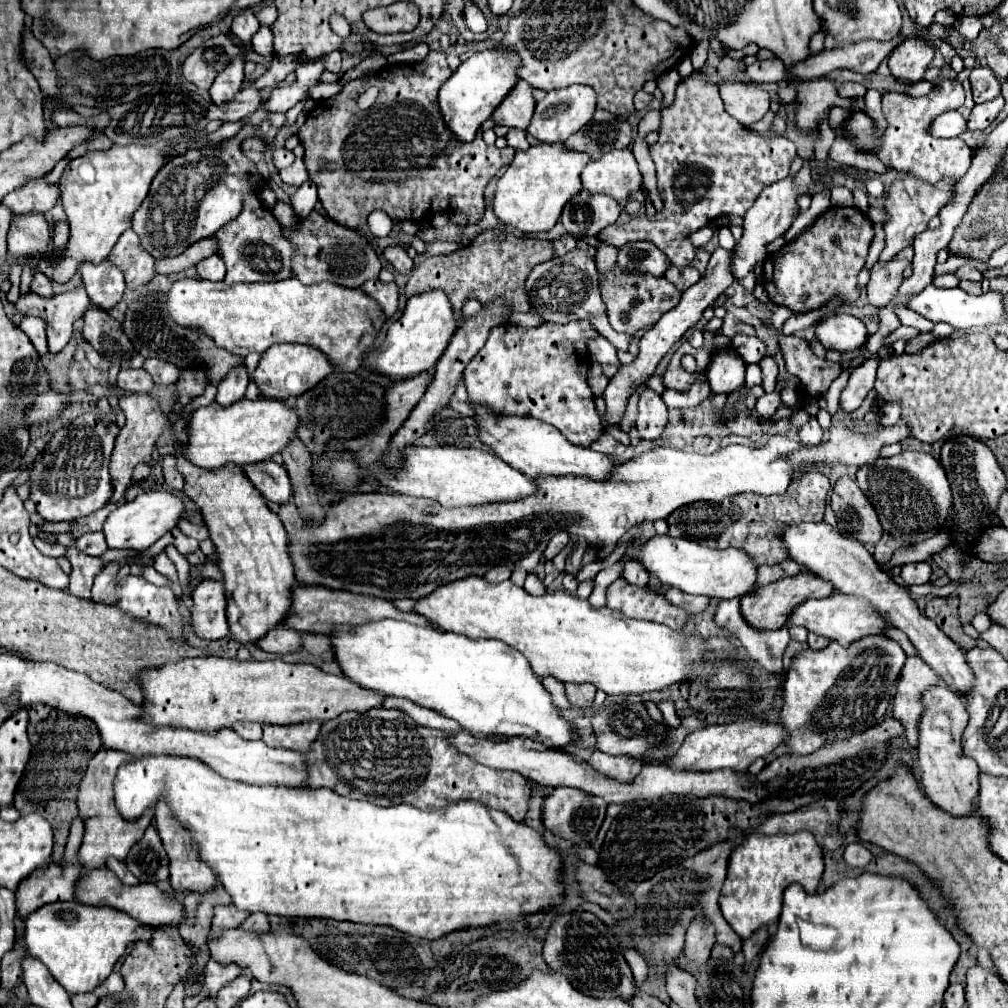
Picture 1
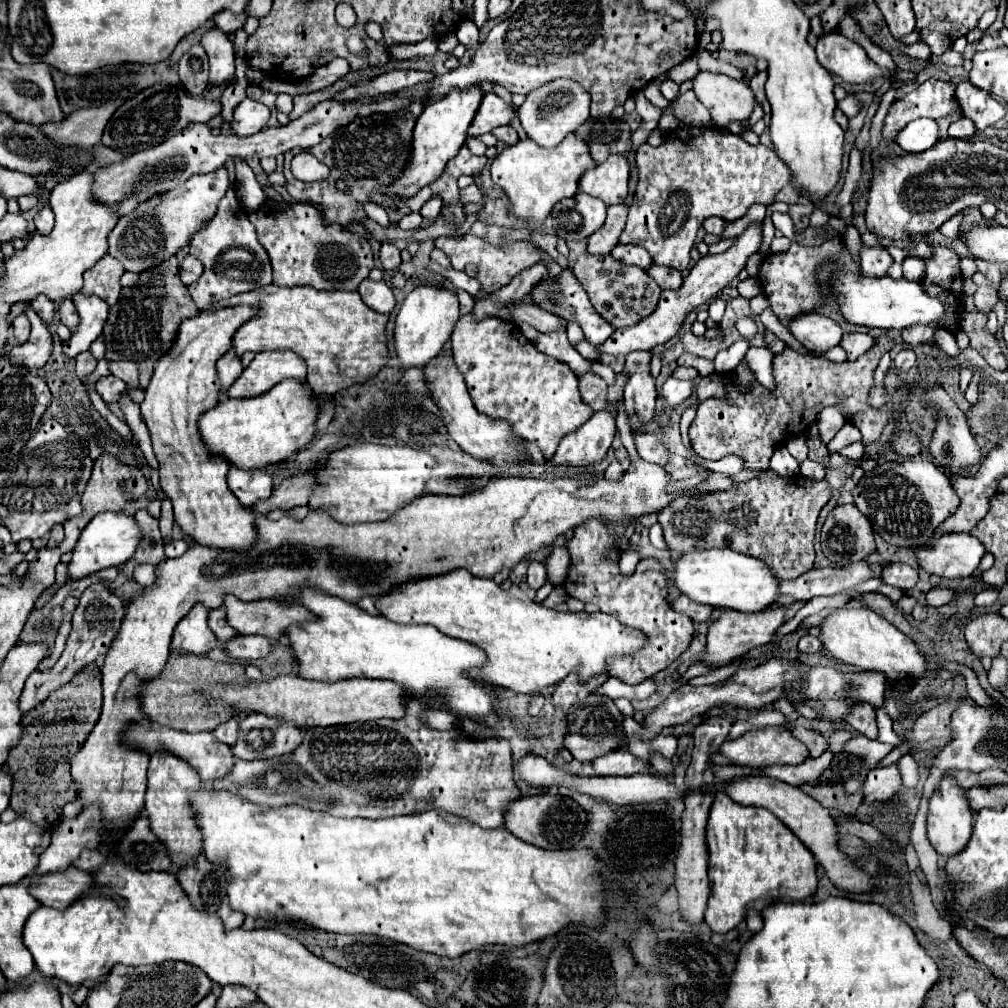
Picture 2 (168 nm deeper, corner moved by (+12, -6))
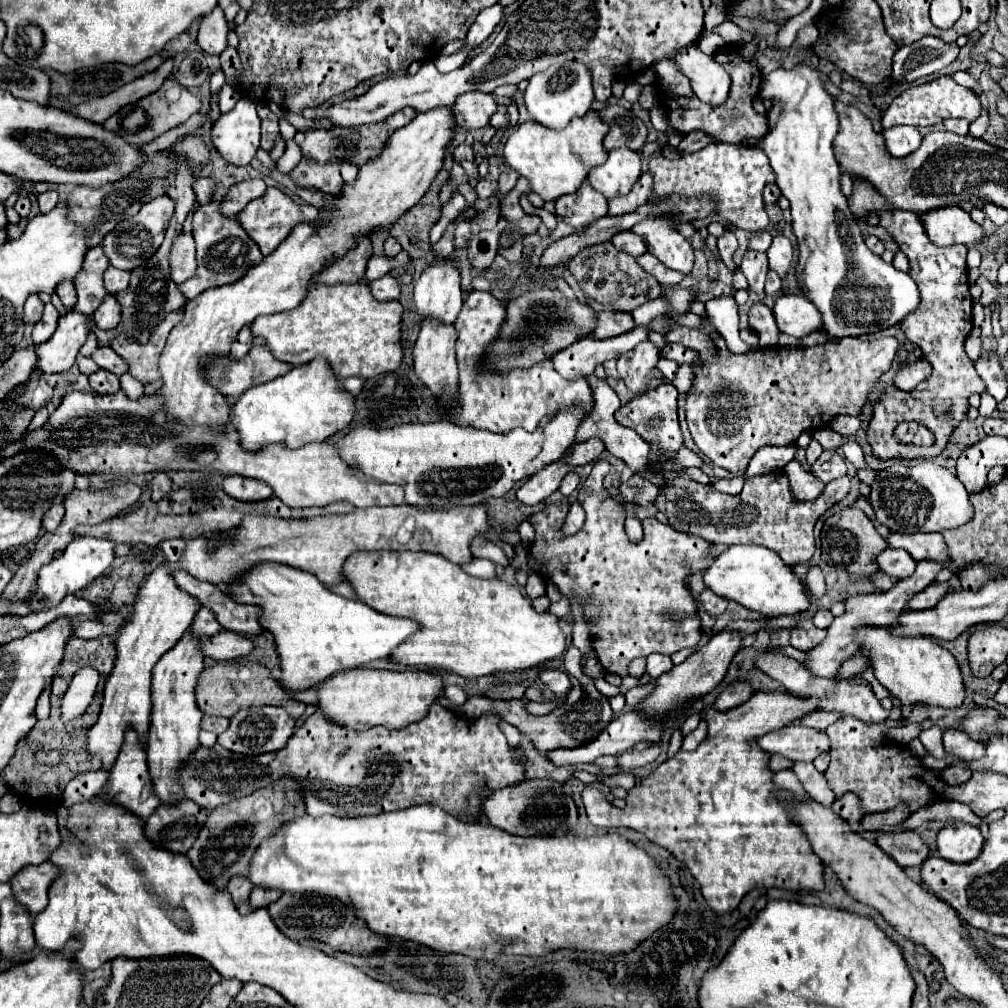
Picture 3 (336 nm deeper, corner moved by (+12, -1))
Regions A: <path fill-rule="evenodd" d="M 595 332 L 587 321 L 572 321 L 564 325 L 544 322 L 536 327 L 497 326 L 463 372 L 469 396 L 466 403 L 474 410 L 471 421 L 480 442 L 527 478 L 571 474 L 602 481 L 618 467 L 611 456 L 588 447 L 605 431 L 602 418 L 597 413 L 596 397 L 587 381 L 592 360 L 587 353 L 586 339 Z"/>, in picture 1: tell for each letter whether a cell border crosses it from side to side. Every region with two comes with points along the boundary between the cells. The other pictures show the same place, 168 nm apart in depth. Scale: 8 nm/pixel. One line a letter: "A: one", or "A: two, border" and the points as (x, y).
A: two, border (469, 399), (486, 404), (494, 411), (540, 419), (551, 424), (572, 443), (588, 447)

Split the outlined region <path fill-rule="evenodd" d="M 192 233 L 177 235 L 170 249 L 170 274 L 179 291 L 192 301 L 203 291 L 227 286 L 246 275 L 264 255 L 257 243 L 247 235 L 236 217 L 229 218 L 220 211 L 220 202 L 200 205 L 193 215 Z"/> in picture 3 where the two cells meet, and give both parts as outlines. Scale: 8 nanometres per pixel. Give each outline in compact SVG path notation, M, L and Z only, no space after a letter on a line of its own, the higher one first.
M209 202L200 205L193 215L192 234L196 243L197 272L184 283L180 283L179 291L192 301L203 291L219 286L227 286L246 275L254 265L262 262L264 255L257 243L247 235L239 225L236 217L229 218L220 211L220 202Z
M192 233L177 235L170 249L170 274L174 283L180 285L197 272L196 243Z

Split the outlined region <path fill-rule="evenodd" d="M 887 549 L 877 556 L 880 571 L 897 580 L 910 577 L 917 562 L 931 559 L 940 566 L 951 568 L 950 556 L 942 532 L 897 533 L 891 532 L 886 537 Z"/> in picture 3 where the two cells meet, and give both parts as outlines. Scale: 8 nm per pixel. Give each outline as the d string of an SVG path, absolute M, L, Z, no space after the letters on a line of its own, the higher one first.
M891 532L886 537L887 545L891 548L901 548L915 559L922 562L923 559L931 559L940 563L940 566L951 568L950 556L942 532L931 533L897 533Z
M887 547L877 556L877 566L880 571L897 580L910 577L916 569L917 562L901 548Z

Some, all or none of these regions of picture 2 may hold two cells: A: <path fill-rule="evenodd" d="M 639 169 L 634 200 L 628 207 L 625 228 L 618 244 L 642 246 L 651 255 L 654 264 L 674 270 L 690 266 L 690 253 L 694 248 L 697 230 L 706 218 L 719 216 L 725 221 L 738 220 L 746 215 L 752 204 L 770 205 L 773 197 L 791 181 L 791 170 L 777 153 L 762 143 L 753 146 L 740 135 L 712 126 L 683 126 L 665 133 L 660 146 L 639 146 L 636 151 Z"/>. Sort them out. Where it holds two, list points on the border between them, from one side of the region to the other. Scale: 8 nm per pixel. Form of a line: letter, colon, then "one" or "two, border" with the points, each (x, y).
A: one

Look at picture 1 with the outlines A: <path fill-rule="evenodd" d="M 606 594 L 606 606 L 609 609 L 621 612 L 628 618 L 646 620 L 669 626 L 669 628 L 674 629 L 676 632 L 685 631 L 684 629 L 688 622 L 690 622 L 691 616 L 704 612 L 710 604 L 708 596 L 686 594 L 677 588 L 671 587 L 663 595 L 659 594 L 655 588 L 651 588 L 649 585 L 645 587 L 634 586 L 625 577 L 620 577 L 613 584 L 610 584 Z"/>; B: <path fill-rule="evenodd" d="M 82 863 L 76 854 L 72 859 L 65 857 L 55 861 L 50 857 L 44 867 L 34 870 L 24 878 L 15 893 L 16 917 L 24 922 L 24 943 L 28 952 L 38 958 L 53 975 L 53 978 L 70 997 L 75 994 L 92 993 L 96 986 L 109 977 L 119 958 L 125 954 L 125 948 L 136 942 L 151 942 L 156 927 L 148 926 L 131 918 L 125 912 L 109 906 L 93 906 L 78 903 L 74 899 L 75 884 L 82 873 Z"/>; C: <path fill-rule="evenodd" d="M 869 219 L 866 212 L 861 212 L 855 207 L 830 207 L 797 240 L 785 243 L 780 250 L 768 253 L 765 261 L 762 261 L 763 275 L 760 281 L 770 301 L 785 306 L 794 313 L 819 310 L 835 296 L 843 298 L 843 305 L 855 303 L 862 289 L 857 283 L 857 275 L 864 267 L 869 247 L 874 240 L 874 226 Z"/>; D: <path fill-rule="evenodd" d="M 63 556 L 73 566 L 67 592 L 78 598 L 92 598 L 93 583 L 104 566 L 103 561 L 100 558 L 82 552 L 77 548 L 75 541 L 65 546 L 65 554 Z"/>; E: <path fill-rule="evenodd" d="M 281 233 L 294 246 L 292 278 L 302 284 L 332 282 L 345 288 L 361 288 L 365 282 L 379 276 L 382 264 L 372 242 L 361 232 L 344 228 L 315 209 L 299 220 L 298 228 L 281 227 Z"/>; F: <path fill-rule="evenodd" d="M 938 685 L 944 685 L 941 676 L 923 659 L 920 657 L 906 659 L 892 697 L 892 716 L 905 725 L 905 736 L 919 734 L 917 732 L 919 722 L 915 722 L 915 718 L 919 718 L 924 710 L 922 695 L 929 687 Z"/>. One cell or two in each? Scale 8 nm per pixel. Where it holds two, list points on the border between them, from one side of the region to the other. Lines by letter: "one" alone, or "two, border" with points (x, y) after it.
A: two, border (665, 595), (671, 603), (685, 609), (691, 615)
B: two, border (74, 899), (44, 903), (26, 918), (25, 923)
C: one
D: one
E: one
F: one

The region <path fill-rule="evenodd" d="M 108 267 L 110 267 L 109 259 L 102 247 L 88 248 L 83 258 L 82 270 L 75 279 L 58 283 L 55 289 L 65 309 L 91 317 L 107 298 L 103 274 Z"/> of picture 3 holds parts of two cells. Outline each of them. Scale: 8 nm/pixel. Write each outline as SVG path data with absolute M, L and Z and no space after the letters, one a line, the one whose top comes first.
M100 246L88 248L83 258L82 270L73 279L78 301L70 312L84 313L92 316L93 312L107 298L106 286L103 283L103 274L110 267L109 259Z
M66 280L58 283L55 292L59 296L63 306L65 306L65 309L68 311L72 309L78 301L76 287L73 284L73 280Z

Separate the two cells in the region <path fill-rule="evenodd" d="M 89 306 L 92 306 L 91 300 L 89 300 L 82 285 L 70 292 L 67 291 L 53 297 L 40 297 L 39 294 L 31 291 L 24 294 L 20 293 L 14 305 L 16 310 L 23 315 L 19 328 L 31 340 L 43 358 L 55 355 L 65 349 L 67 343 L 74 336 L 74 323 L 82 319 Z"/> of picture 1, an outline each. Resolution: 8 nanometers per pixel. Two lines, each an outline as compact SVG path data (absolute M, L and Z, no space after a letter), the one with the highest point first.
M82 285L53 297L40 297L31 291L20 293L14 305L23 316L36 316L45 322L49 355L65 349L74 336L74 323L82 319L89 306L91 300Z
M23 316L19 328L26 334L29 340L31 340L31 343L33 343L33 346L35 346L40 356L43 358L49 356L46 325L41 318L36 316Z

